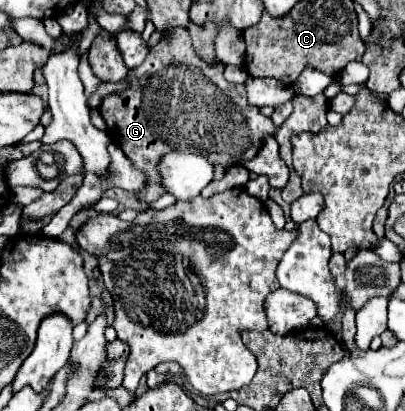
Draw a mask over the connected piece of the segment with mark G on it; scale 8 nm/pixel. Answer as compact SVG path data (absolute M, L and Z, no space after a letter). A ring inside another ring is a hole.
M172 29L168 37L162 37L156 47L152 47L150 55L142 65L128 71L128 87L110 93L100 103L100 115L106 119L106 131L110 139L126 153L126 157L132 161L134 169L142 171L146 175L146 185L142 191L138 191L138 199L152 203L158 197L164 195L164 189L160 189L160 179L156 165L164 153L180 151L188 153L188 147L192 147L196 153L202 153L212 161L214 165L228 167L236 159L252 159L262 143L264 135L272 135L276 131L270 117L264 117L258 107L250 105L246 101L246 91L242 85L228 83L224 79L224 65L206 65L202 57L198 57L196 51L192 51L192 39L188 37L188 29Z

